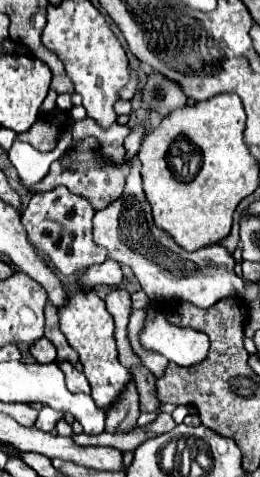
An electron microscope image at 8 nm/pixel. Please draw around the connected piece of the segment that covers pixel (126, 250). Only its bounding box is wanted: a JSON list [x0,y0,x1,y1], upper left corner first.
[94,160,244,308]

